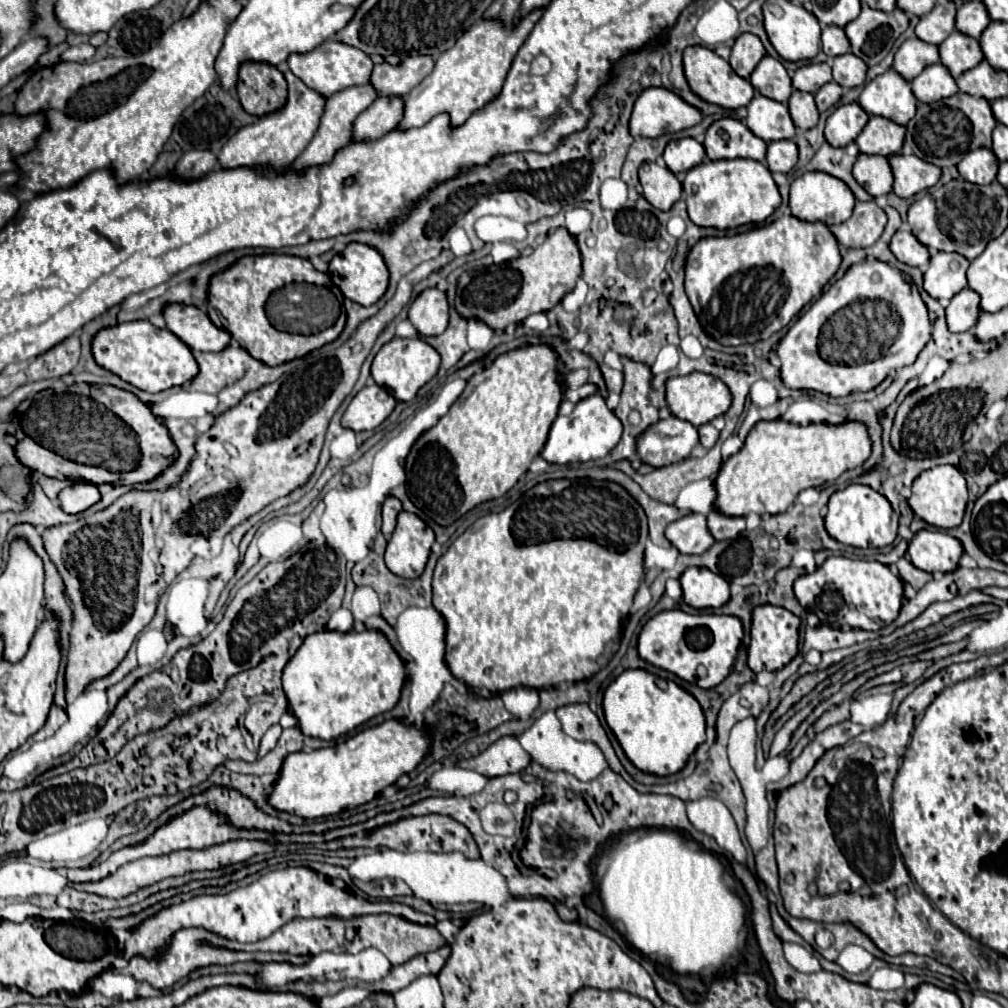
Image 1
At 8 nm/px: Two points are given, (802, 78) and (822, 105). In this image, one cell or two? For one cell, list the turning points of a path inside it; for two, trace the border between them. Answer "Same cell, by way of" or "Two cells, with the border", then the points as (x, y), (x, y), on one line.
Two cells, with the border (814, 94), (817, 91), (819, 91), (819, 89), (823, 85), (825, 85), (825, 83), (830, 83), (832, 80)

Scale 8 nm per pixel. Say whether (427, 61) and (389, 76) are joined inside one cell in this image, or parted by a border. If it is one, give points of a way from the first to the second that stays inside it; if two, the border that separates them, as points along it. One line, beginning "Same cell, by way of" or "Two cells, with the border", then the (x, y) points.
Same cell, by way of (421, 73)

